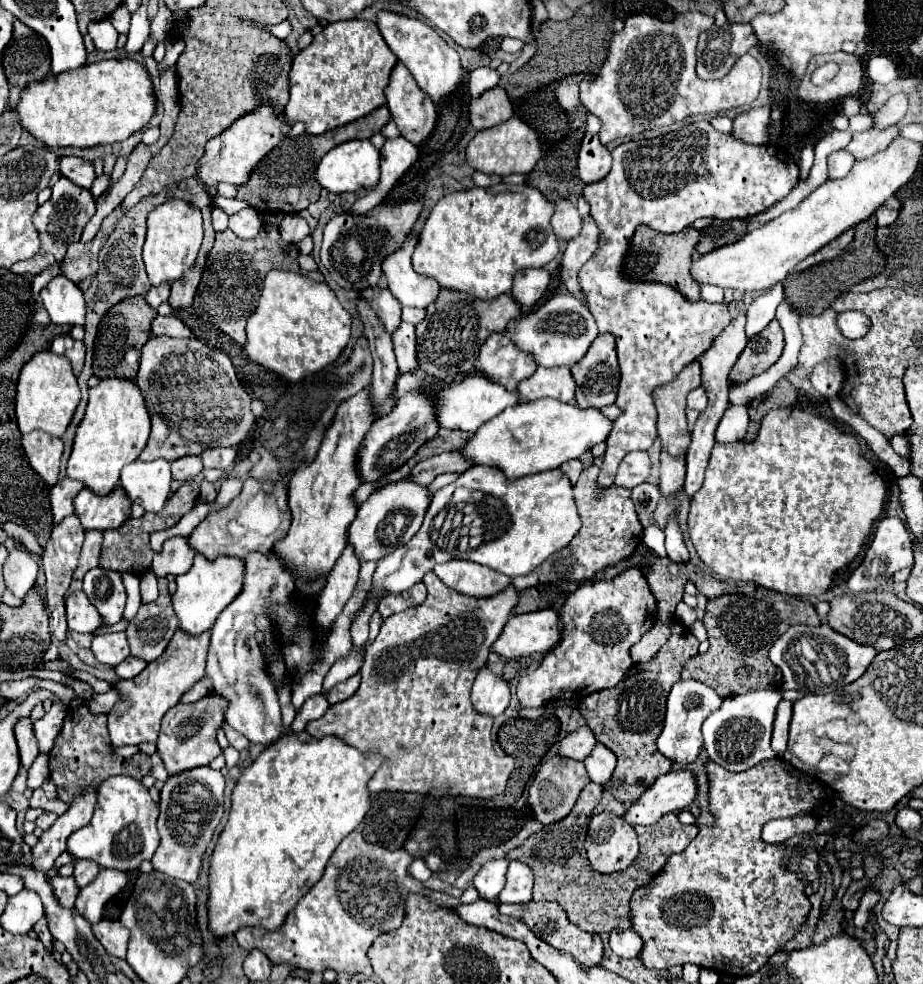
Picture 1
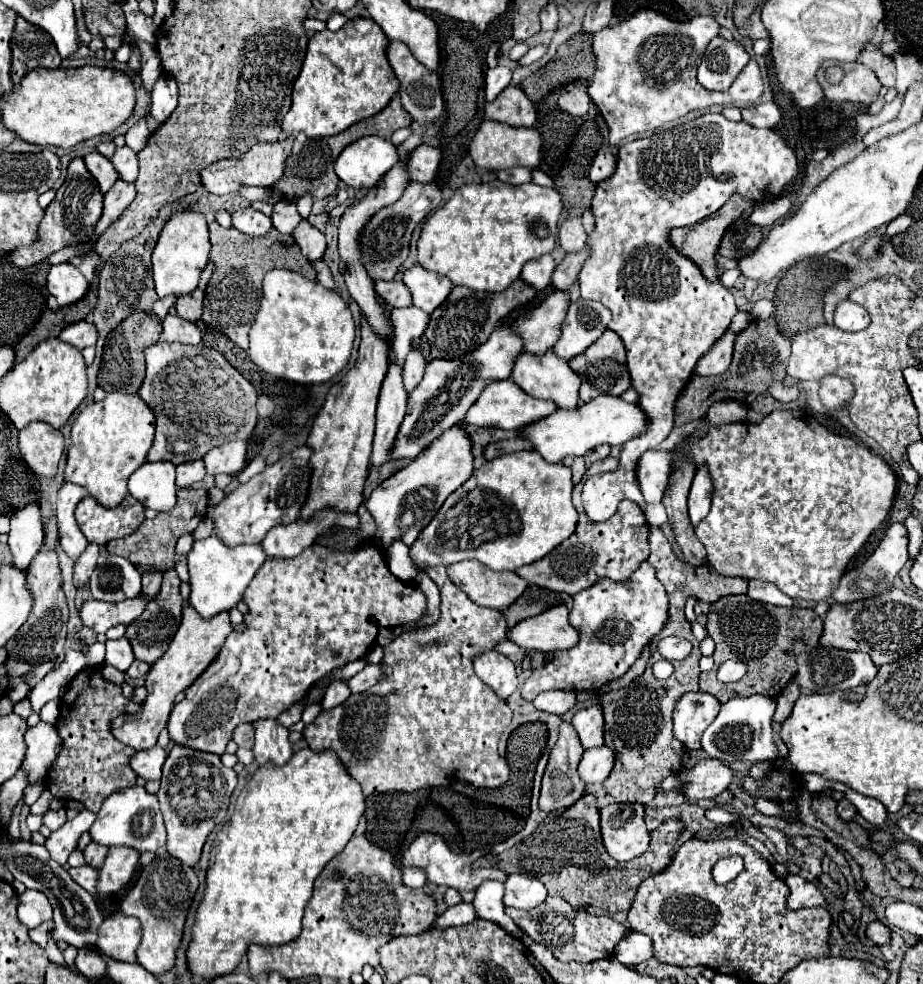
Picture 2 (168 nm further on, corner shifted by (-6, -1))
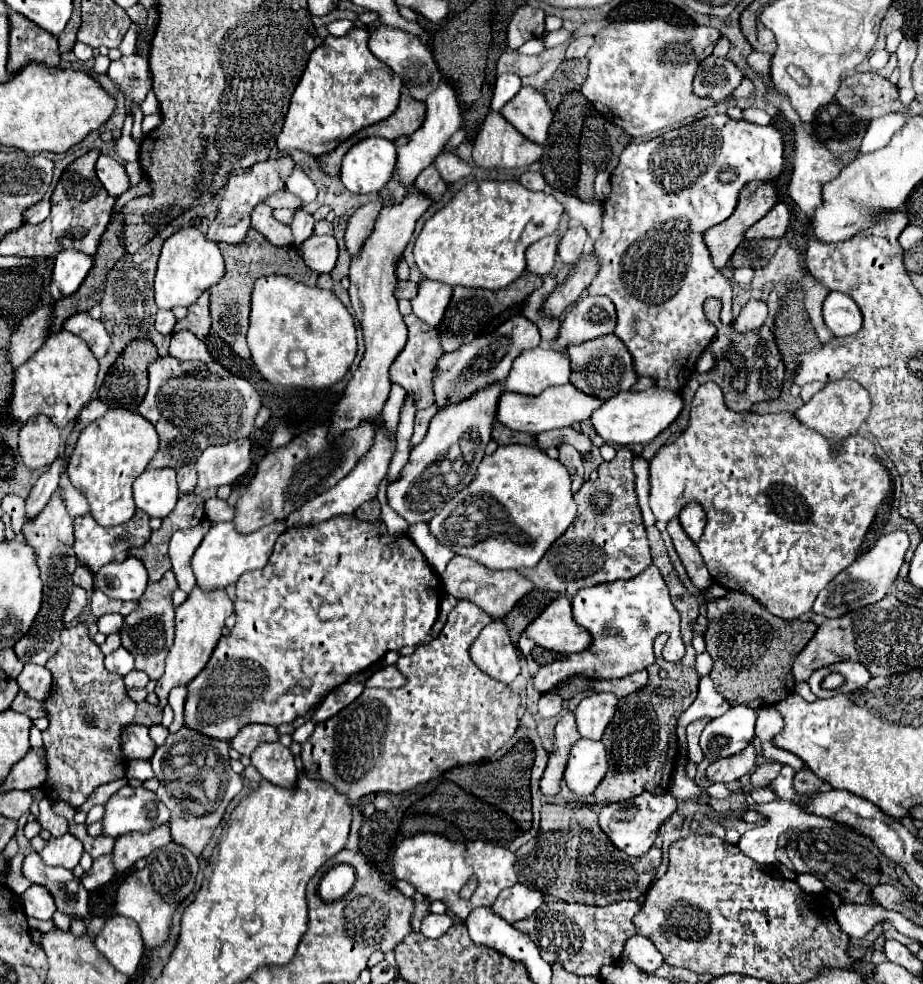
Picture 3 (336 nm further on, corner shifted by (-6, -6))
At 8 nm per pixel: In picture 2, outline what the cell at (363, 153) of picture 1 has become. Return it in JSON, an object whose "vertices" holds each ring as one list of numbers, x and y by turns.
{"vertices":[[361,137,335,161,337,177,355,189,373,187,397,163,397,149,381,137]]}

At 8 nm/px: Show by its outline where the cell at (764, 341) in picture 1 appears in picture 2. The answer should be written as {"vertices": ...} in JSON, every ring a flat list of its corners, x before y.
{"vertices":[[773,317,769,319,753,319,745,331,741,331,733,345,733,361,727,373,715,375,715,377,703,377,693,375,687,383,685,391,675,403,675,427,681,427,689,421,697,421,705,411,723,399,735,399,745,405,749,405,755,397,769,393,779,401,791,401,797,393,793,389,783,387,785,379,785,367,791,355,791,339,783,337,777,329,777,323]]}

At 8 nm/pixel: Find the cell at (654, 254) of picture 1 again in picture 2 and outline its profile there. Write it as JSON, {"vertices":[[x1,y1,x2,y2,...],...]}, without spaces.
{"vertices":[[733,195,733,199,729,199,729,203,725,203,725,207,721,207,717,213,713,213,711,217,703,219,701,223,695,223,695,225,687,225,687,227,681,227,681,229,673,229,671,231,671,243,685,255,689,255,703,271,703,275,709,279,709,281,715,281,719,277,717,273,717,247,723,239,723,233,725,229,737,221,745,209,749,207,755,207,755,203,749,199,741,199,741,195]]}

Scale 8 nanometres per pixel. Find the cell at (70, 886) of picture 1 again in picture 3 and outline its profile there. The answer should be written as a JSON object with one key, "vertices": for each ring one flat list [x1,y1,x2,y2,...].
{"vertices":[[101,856,101,858,93,860,91,870,81,876,81,882,87,892,93,892,93,890,105,886,107,882,111,882,113,874,115,872,113,872,113,864,111,864,111,856]]}

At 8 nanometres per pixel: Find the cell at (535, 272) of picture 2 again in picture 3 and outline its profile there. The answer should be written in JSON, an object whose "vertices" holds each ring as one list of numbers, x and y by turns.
{"vertices":[[555,232,553,236,547,236,545,240,529,246,527,252,527,272,545,278,553,266,555,266,555,258,557,258,557,242,559,242,559,234]]}

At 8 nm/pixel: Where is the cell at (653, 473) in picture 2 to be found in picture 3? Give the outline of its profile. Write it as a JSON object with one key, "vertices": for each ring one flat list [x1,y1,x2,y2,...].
{"vertices":[[717,384,699,386,699,390,697,390,697,394,695,394,695,398,691,402,691,420,689,420,687,430,681,436,677,436,671,444,665,444,665,446,659,448,655,452,655,456,651,458,651,462,649,462,649,468,651,468,649,504,651,504,651,510,653,510,655,518,661,520,661,522,667,522,669,518,677,516,679,510,685,504,697,500,707,512,707,524,697,547,701,556,703,556,703,560,705,560,705,564,707,564,709,574,713,576,713,580,717,584,725,586,727,590,741,590,741,592,747,592,747,594,755,596,771,614,775,614,775,616,779,616,783,620,793,620,793,618,799,618,801,614,809,612,813,600,817,598,817,594,839,572,843,572,849,564,853,564,857,560,859,546,861,546,861,542,863,542,863,538,865,538,865,534,867,534,879,506,883,504,883,500,887,498,887,494,891,492,891,486,893,486,887,468,877,460,875,448,873,448,873,444,869,440,855,434,855,436,849,436,847,440,843,440,839,444,839,448,835,450,833,444,825,436,821,436,815,430,807,428,803,422,799,422,789,412,781,412,781,414,753,414,753,412,735,414,729,408,725,408,723,392,721,392,721,388,717,388]]}

